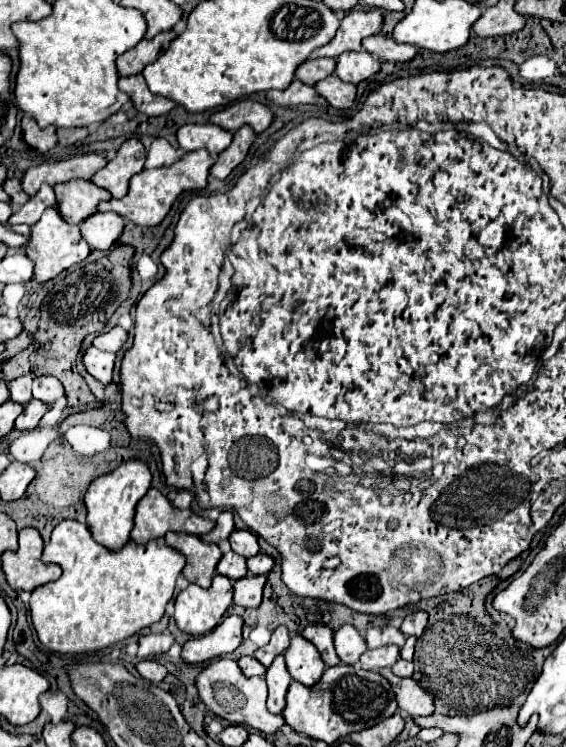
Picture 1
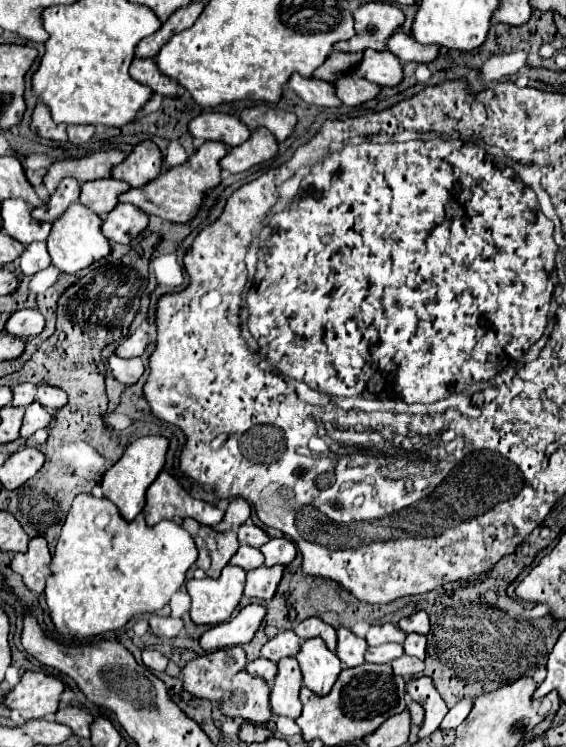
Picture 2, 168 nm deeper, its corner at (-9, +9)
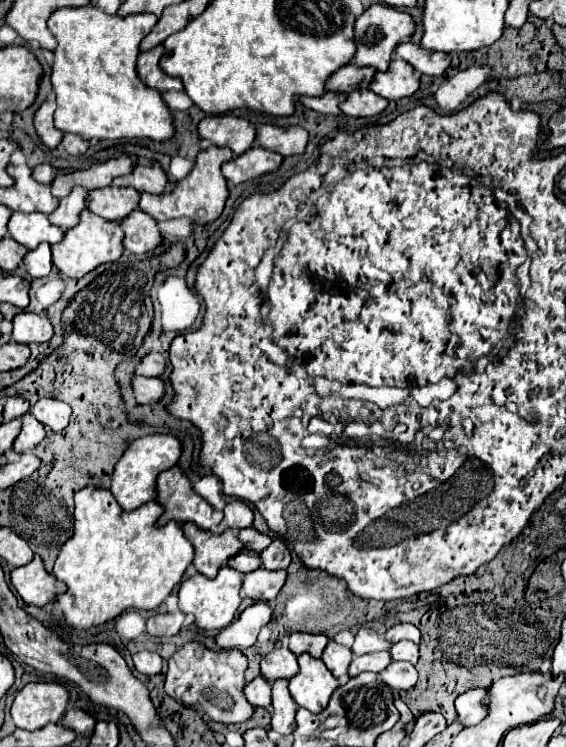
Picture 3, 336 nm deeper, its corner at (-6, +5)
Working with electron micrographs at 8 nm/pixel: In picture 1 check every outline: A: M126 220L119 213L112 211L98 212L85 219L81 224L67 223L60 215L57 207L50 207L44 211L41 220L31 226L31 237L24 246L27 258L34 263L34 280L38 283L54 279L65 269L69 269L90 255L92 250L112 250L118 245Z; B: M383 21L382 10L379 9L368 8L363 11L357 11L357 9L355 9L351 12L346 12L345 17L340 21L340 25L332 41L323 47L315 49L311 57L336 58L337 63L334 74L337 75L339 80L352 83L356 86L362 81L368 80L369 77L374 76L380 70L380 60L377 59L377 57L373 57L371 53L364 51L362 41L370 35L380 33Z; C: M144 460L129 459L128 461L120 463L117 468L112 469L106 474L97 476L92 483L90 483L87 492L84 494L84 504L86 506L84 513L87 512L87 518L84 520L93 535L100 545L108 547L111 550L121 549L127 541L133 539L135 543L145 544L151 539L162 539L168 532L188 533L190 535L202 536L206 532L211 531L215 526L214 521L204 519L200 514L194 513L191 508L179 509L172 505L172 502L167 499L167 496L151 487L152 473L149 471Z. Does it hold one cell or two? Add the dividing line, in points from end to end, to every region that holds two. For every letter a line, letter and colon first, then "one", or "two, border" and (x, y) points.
A: two, border (80, 224), (80, 235), (92, 249)
B: two, border (363, 50), (343, 51), (336, 58)
C: two, border (150, 486), (136, 503), (133, 526), (129, 533), (130, 538)

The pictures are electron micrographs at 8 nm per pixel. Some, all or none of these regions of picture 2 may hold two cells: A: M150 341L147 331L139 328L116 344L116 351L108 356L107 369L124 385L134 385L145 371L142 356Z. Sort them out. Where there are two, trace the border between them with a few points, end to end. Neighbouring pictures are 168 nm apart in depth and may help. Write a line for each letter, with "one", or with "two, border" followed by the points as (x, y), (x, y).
A: two, border (114, 353), (120, 356), (141, 357)

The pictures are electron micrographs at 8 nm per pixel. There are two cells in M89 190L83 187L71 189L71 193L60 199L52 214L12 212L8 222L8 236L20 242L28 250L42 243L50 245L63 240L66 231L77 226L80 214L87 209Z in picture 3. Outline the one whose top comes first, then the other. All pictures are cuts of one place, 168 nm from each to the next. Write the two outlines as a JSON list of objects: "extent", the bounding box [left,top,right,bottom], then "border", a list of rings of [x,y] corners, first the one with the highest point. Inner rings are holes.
[{"extent":[48,187,89,231],"border":[[[83,187],[71,189],[71,193],[60,199],[57,209],[48,215],[49,222],[54,226],[60,226],[65,231],[77,226],[80,221],[80,214],[87,209],[89,190]]]},{"extent":[8,212,66,250],"border":[[[12,212],[8,222],[8,236],[20,242],[28,250],[37,248],[42,243],[50,245],[63,240],[66,231],[60,226],[54,226],[49,222],[48,214],[41,212],[22,213]]]}]

